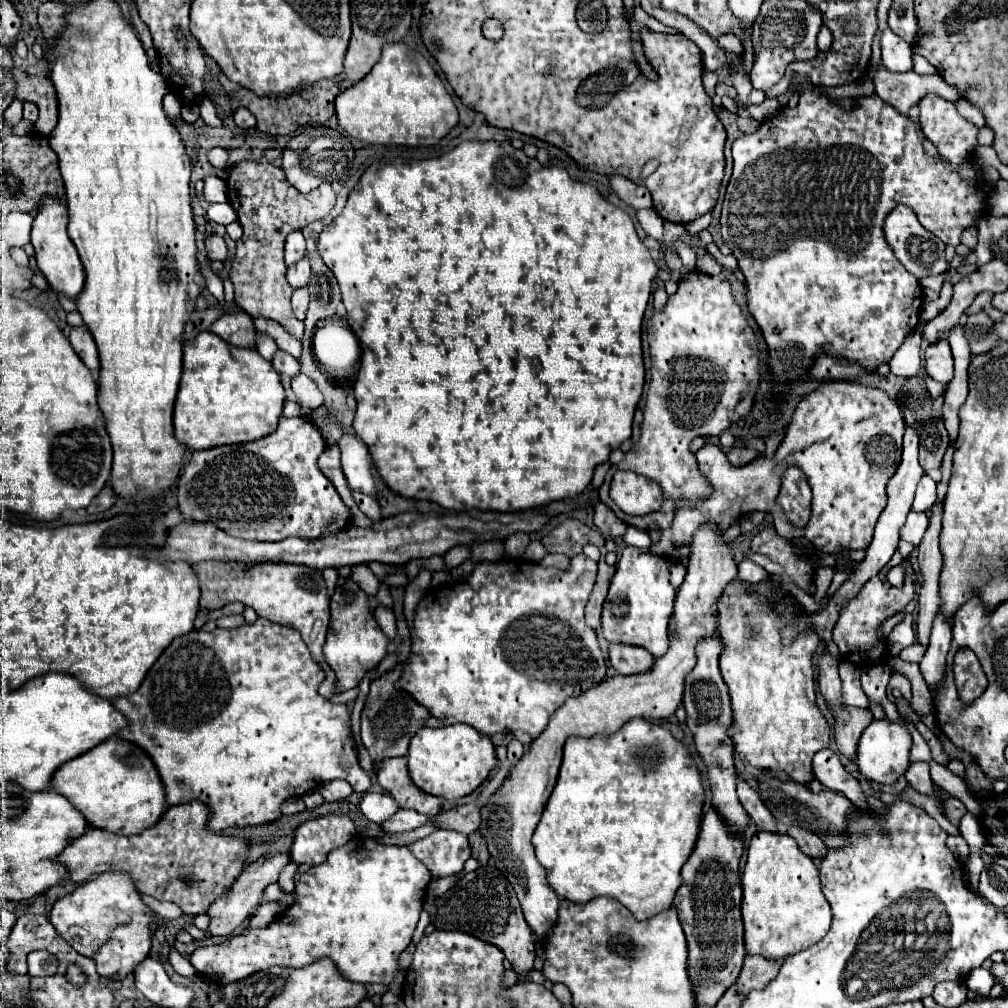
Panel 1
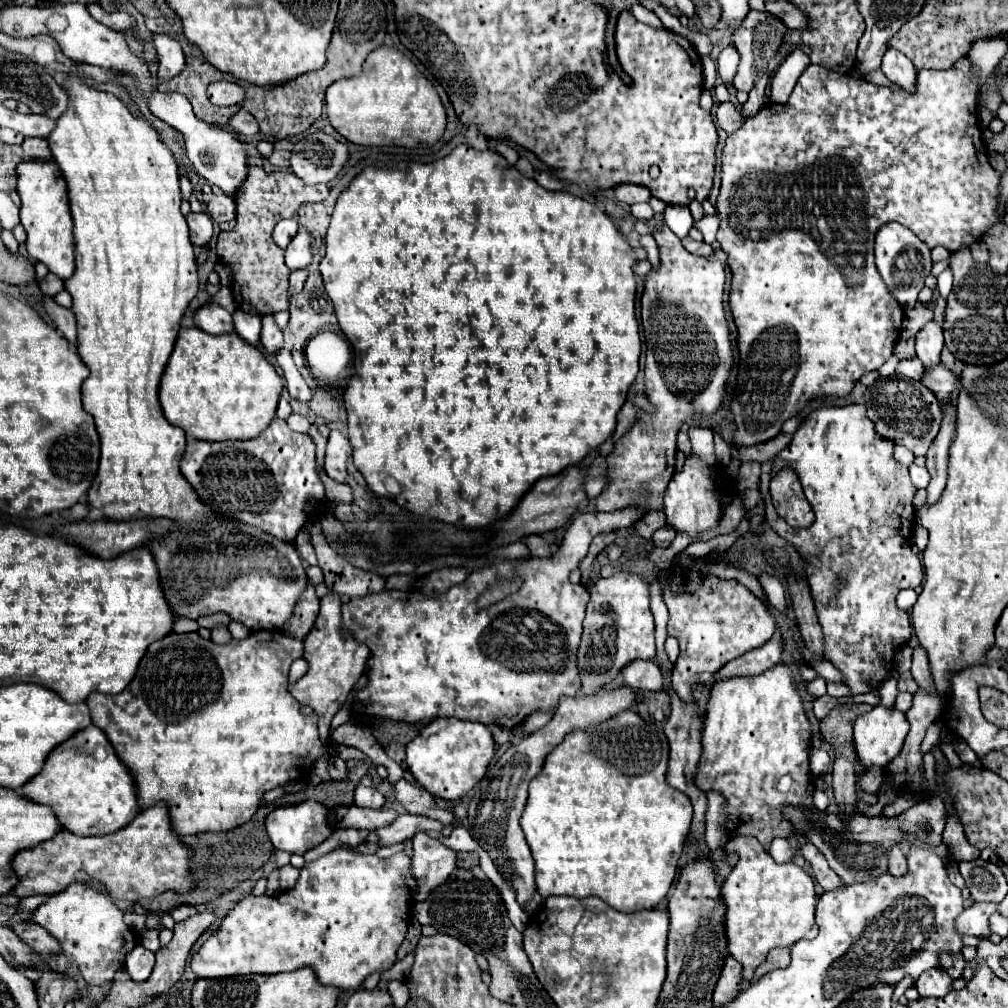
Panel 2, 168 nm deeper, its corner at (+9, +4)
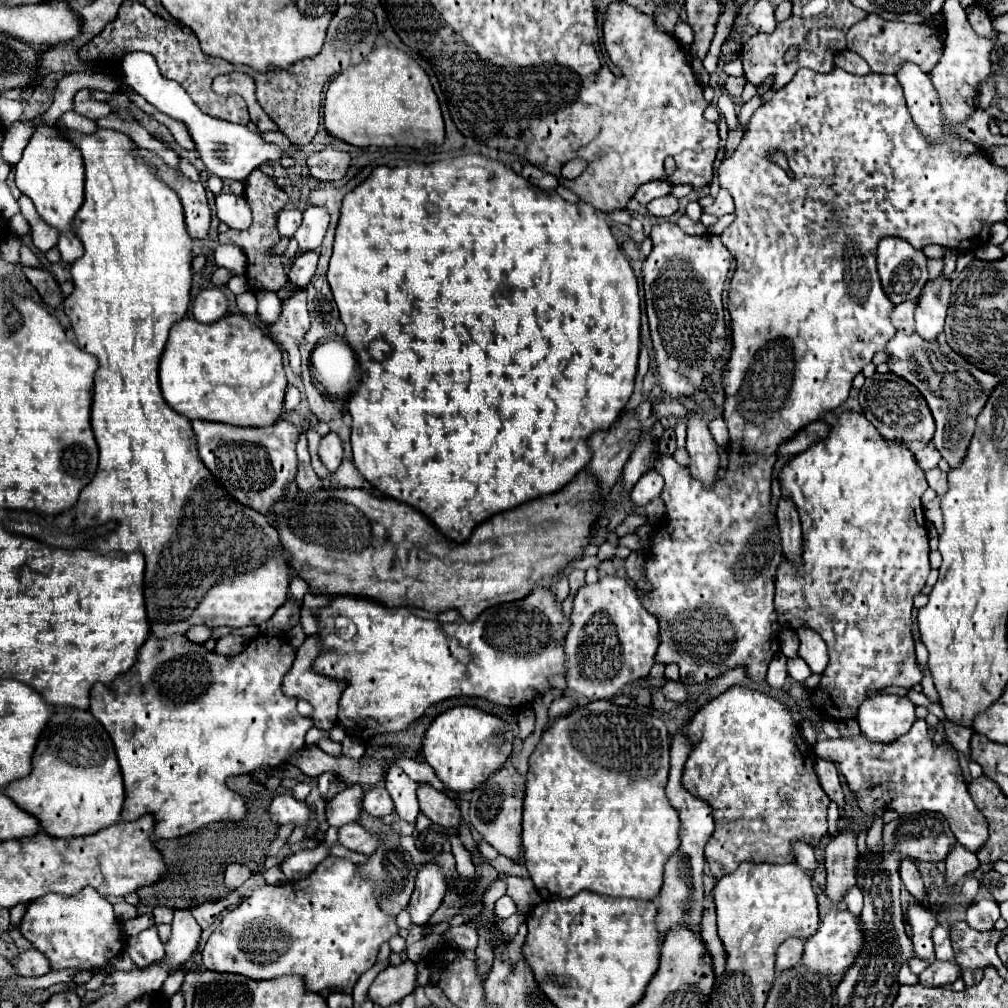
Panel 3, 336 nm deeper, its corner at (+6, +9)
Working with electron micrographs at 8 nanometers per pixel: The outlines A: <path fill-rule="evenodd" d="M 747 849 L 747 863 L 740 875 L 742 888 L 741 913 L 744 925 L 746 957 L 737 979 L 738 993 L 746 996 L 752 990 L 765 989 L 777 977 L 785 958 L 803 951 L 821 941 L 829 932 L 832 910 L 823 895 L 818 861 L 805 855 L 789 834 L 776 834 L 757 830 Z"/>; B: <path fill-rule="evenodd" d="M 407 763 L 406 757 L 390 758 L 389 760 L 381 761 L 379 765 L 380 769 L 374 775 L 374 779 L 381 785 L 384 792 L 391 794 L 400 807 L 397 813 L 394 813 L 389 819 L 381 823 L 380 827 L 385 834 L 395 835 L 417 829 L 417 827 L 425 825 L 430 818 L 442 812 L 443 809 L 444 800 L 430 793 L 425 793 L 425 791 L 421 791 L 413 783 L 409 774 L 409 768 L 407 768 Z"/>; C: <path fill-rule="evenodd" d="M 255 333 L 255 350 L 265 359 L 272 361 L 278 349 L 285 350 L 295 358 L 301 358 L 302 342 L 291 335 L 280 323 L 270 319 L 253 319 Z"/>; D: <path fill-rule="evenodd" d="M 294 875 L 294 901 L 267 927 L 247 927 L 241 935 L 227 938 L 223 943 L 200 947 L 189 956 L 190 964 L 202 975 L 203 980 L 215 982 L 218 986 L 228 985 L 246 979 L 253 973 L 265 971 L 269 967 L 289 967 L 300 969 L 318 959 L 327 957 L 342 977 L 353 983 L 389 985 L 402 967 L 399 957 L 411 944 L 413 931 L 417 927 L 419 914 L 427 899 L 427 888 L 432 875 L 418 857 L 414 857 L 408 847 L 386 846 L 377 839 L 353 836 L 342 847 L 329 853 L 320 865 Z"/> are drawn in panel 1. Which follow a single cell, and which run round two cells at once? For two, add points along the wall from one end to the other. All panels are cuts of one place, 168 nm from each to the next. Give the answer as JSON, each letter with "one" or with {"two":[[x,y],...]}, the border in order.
{"A":{"two":[[746,955],[761,954],[767,958],[784,958]]},"B":{"two":[[400,808],[416,810],[428,819]]},"C":{"two":[[256,330],[268,334],[278,347]]},"D":"one"}

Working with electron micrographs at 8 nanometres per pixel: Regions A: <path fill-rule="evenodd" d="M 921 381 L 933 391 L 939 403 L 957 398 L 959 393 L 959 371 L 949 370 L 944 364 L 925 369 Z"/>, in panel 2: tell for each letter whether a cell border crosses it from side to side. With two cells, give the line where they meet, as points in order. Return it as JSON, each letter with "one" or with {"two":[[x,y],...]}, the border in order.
{"A":"one"}

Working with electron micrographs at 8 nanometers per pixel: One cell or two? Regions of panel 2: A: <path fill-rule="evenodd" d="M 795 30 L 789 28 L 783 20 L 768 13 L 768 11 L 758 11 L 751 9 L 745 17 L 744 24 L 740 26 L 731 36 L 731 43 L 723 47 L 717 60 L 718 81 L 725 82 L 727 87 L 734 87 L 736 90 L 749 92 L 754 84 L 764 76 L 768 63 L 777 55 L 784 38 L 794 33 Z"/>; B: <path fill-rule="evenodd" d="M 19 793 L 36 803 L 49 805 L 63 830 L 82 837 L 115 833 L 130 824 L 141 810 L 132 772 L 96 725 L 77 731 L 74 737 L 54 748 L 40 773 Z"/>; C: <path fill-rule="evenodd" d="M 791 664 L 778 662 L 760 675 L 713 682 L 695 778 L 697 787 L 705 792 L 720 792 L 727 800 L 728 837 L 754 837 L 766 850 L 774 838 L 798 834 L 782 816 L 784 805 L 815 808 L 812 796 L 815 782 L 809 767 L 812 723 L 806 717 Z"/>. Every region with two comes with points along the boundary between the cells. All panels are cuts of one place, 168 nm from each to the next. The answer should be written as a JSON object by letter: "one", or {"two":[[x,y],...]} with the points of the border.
{"A":{"two":[[731,42],[740,57],[731,85]]},"B":"one","C":"one"}

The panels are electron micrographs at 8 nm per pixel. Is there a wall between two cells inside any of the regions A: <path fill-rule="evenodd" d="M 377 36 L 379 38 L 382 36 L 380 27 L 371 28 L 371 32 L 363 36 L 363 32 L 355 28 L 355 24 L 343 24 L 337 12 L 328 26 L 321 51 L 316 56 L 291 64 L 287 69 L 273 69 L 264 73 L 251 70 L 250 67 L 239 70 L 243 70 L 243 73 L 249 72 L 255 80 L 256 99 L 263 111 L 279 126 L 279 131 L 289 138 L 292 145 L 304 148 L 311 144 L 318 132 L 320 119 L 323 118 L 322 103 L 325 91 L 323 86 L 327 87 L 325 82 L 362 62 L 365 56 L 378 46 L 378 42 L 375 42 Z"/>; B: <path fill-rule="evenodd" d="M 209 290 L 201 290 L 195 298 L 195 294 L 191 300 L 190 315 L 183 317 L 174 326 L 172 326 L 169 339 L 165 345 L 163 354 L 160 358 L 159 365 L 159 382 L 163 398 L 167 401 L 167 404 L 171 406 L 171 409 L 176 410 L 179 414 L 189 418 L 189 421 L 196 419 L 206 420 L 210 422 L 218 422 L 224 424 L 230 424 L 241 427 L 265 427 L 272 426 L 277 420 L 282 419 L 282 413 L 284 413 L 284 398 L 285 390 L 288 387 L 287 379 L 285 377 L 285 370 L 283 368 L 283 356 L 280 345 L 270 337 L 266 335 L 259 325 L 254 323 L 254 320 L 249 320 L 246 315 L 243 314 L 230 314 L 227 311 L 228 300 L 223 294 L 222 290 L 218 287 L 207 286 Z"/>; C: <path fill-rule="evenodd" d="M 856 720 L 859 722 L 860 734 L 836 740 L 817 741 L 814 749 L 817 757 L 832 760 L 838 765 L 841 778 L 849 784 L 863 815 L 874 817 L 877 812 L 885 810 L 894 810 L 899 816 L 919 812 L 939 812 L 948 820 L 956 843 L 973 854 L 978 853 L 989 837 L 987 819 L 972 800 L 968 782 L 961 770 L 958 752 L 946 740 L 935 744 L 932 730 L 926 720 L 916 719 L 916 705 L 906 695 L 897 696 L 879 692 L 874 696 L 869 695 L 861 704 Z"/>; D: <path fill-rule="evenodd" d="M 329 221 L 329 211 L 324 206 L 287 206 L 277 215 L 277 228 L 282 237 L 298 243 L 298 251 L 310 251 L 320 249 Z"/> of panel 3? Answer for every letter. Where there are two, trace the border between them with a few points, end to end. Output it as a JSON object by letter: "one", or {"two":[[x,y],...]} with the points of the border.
{"A":"one","B":{"two":[[228,313],[209,323],[203,323],[189,315]]},"C":{"two":[[916,719],[907,731],[886,743],[876,742],[861,734]]},"D":{"two":[[303,208],[301,211],[301,222],[291,236],[292,239]]}}

